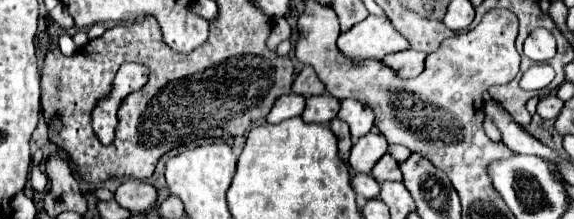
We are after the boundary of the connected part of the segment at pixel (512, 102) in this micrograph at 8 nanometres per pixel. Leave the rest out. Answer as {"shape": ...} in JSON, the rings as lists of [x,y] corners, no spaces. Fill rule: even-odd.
{"shape":[[[522,54],[520,74],[510,82],[510,94],[506,94],[506,88],[502,88],[502,86],[492,86],[492,88],[490,88],[490,94],[512,114],[512,118],[514,118],[520,126],[528,126],[528,124],[532,122],[532,116],[528,114],[528,110],[526,110],[526,106],[524,106],[530,96],[524,94],[524,90],[520,90],[520,86],[518,86],[520,76],[522,76],[530,66],[532,66],[530,60]]]}

